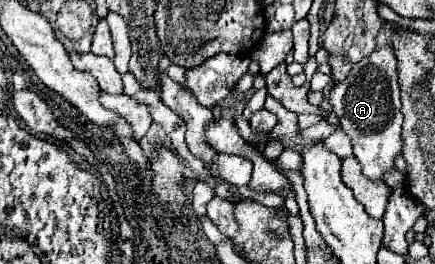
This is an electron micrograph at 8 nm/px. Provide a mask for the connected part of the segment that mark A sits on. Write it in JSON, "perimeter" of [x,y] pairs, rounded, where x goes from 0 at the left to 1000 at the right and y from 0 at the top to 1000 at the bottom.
{"perimeter":[[[903,170],[867,178],[853,216],[834,216],[793,307],[779,307],[756,345],[756,398],[779,443],[784,489],[811,534],[811,587],[834,633],[834,663],[853,686],[880,686],[880,663],[908,640],[908,595],[922,587],[922,337],[913,292],[913,216]]]}

